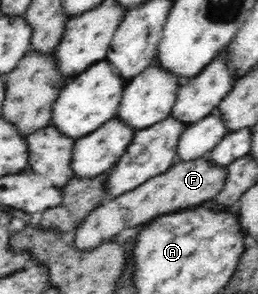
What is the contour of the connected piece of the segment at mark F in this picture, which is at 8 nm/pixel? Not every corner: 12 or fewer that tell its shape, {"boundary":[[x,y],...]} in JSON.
{"boundary":[[206,156],[104,201],[73,230],[95,248],[146,225],[214,198],[227,167]]}

